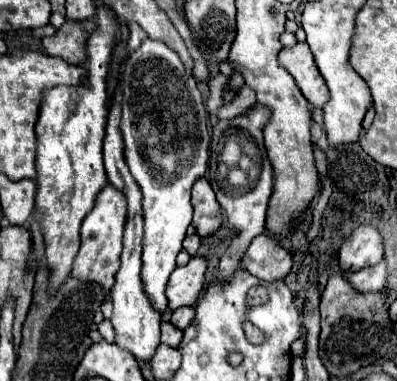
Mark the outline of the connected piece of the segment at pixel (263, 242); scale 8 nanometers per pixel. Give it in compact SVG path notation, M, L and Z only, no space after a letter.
M260 234L248 246L242 268L264 282L284 280L292 270L292 256L268 234Z

